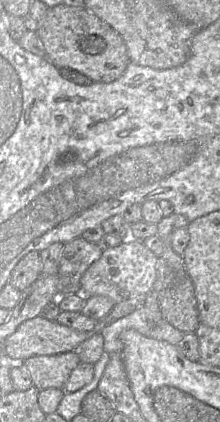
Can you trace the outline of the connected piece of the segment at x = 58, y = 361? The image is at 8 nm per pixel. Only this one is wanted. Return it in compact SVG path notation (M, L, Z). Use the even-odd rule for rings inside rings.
M70 351L56 355L32 356L22 364L29 372L33 386L41 391L46 388L62 389L80 362L76 352Z

